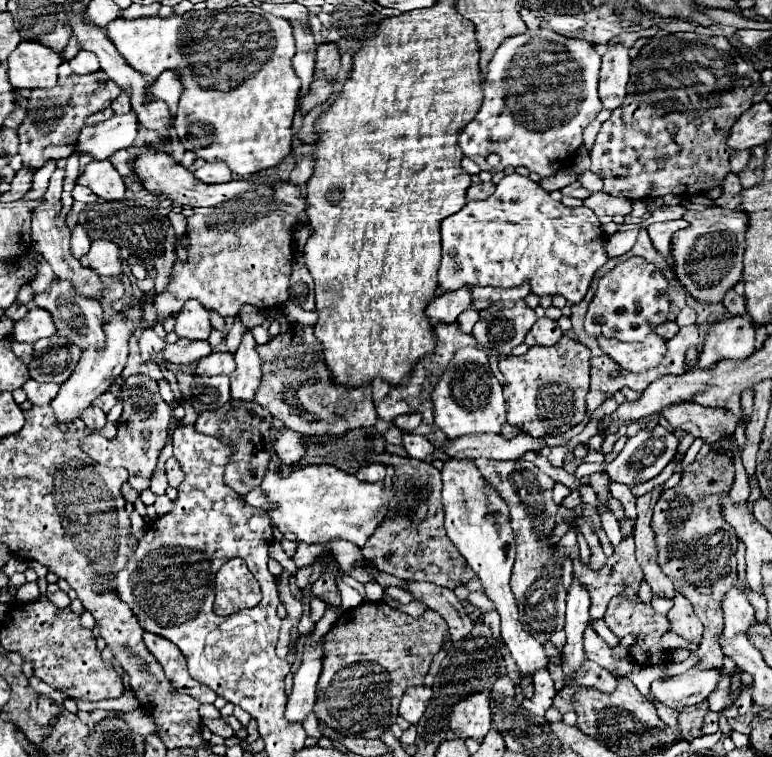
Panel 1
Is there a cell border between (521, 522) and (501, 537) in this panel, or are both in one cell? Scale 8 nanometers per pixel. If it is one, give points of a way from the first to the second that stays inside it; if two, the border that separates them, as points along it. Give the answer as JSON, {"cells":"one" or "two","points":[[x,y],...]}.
{"cells":"two","points":[[497,491],[497,494],[504,500],[505,506],[508,506],[509,526],[512,526],[513,538],[516,542],[515,563],[511,576]]}

